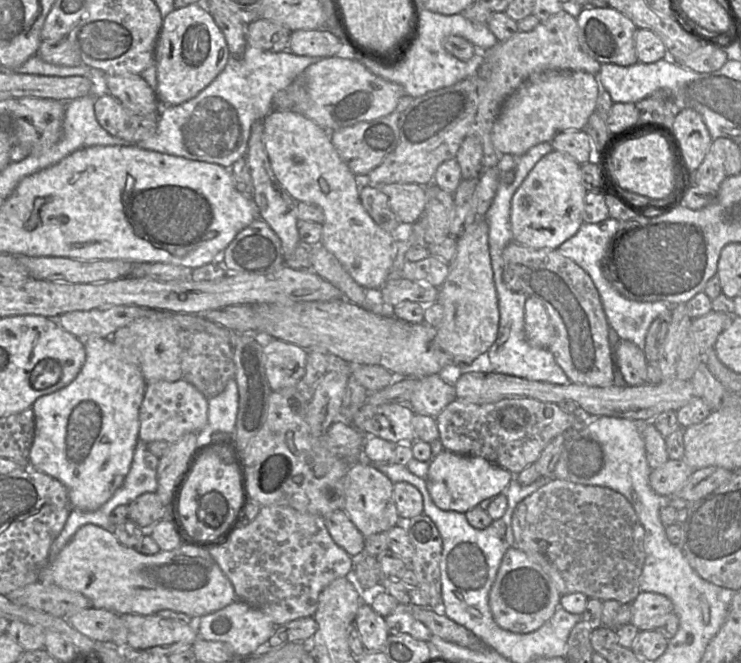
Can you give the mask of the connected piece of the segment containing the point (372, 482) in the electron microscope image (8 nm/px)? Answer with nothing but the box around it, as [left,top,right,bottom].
[344,461,399,537]

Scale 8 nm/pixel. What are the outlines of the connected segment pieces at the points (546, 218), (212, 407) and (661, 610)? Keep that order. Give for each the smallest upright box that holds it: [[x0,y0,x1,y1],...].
[[512,151,587,249],[198,376,238,446],[631,592,674,631]]

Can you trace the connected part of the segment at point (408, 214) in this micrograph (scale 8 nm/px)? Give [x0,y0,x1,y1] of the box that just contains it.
[376,183,426,223]

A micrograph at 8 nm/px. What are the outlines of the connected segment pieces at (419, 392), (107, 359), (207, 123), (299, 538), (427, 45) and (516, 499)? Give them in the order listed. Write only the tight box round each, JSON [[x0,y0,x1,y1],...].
[[408,374,456,417],[30,336,147,511],[135,45,321,169],[208,506,353,626],[353,9,499,98],[502,475,556,548]]

